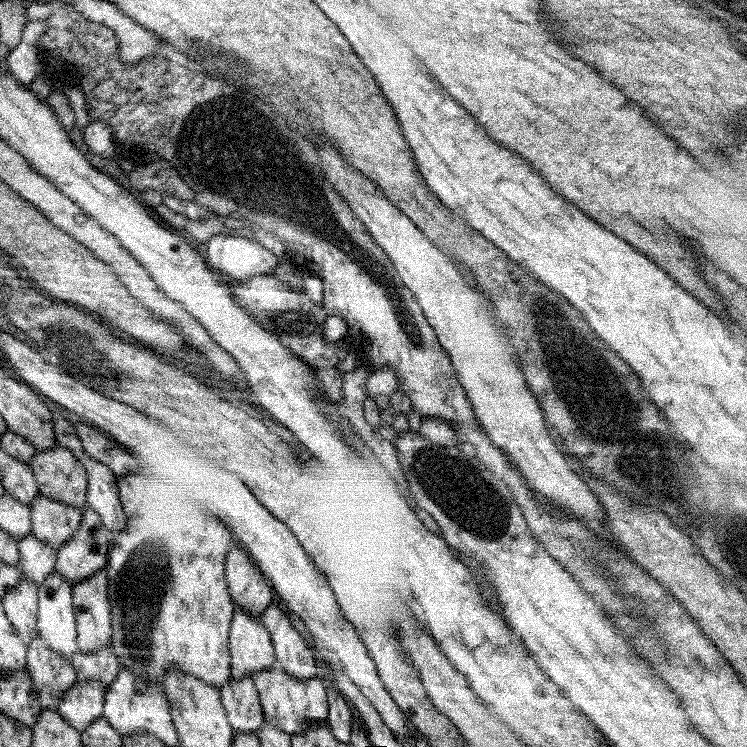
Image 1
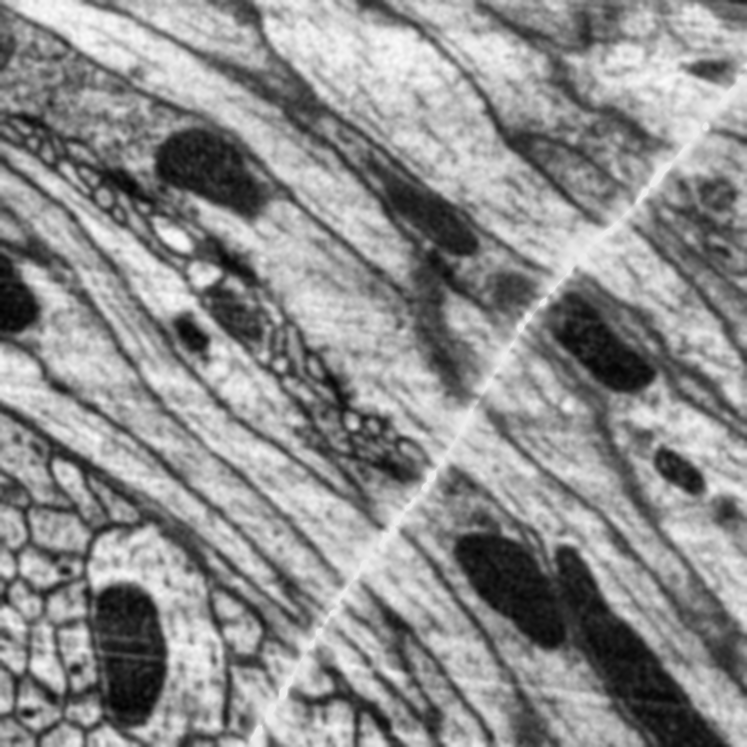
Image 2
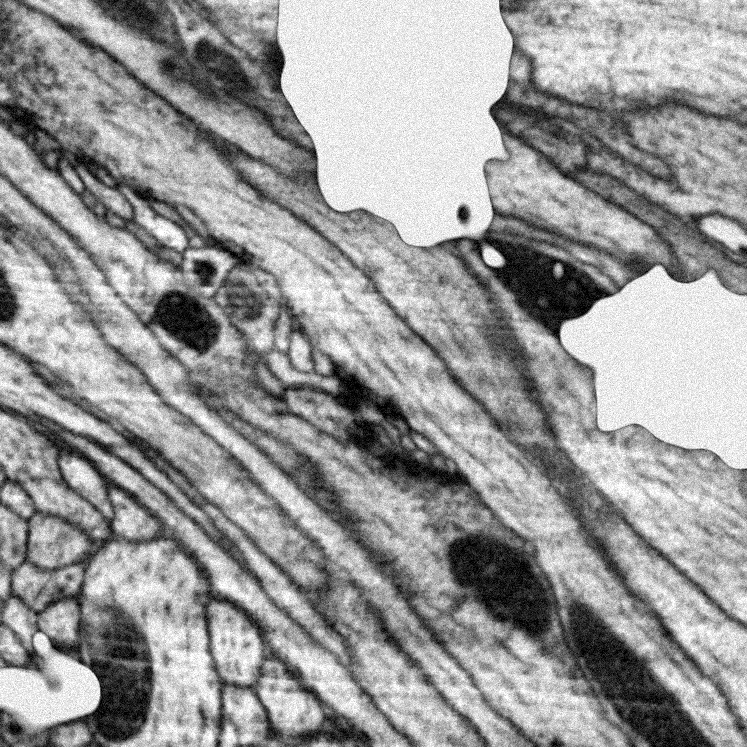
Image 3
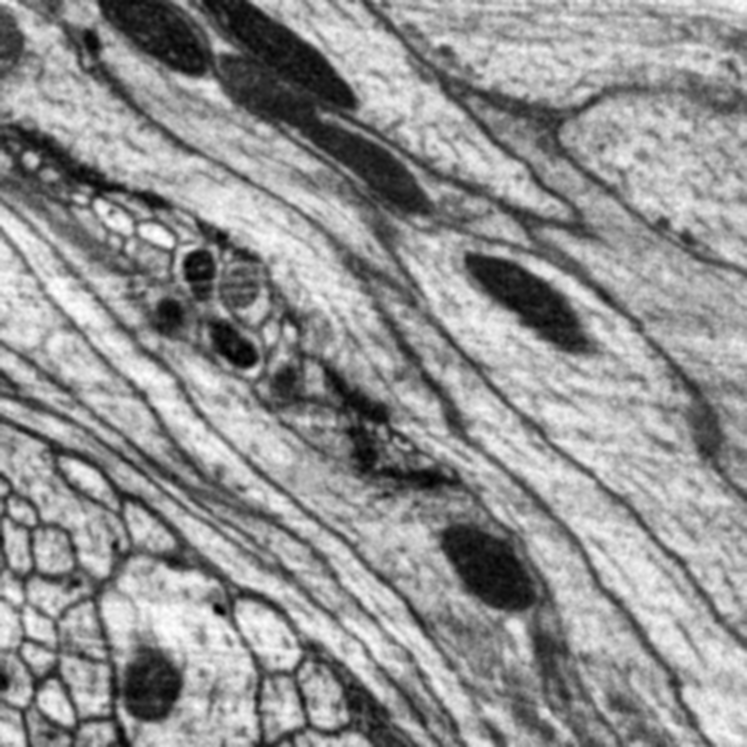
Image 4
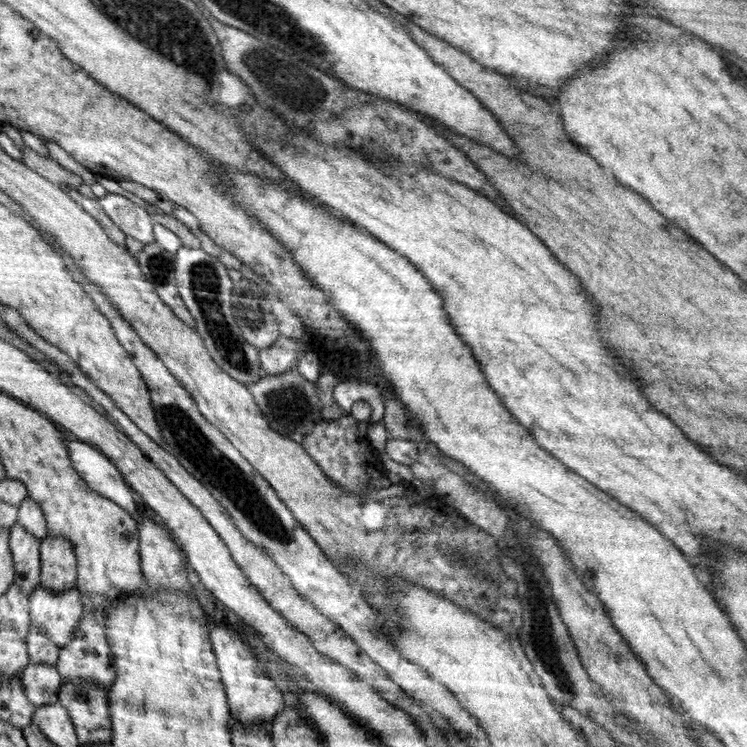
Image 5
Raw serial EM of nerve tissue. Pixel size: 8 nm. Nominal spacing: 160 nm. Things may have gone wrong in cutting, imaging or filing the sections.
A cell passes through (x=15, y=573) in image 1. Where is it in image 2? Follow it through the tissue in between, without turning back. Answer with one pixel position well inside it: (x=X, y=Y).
(x=3, y=614)

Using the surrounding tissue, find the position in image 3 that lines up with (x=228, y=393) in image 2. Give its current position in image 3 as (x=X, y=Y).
(x=239, y=381)

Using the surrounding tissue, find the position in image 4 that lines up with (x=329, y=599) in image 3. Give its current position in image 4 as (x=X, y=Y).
(x=342, y=585)

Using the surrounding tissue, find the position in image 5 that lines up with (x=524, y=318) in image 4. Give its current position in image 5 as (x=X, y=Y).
(x=536, y=313)

